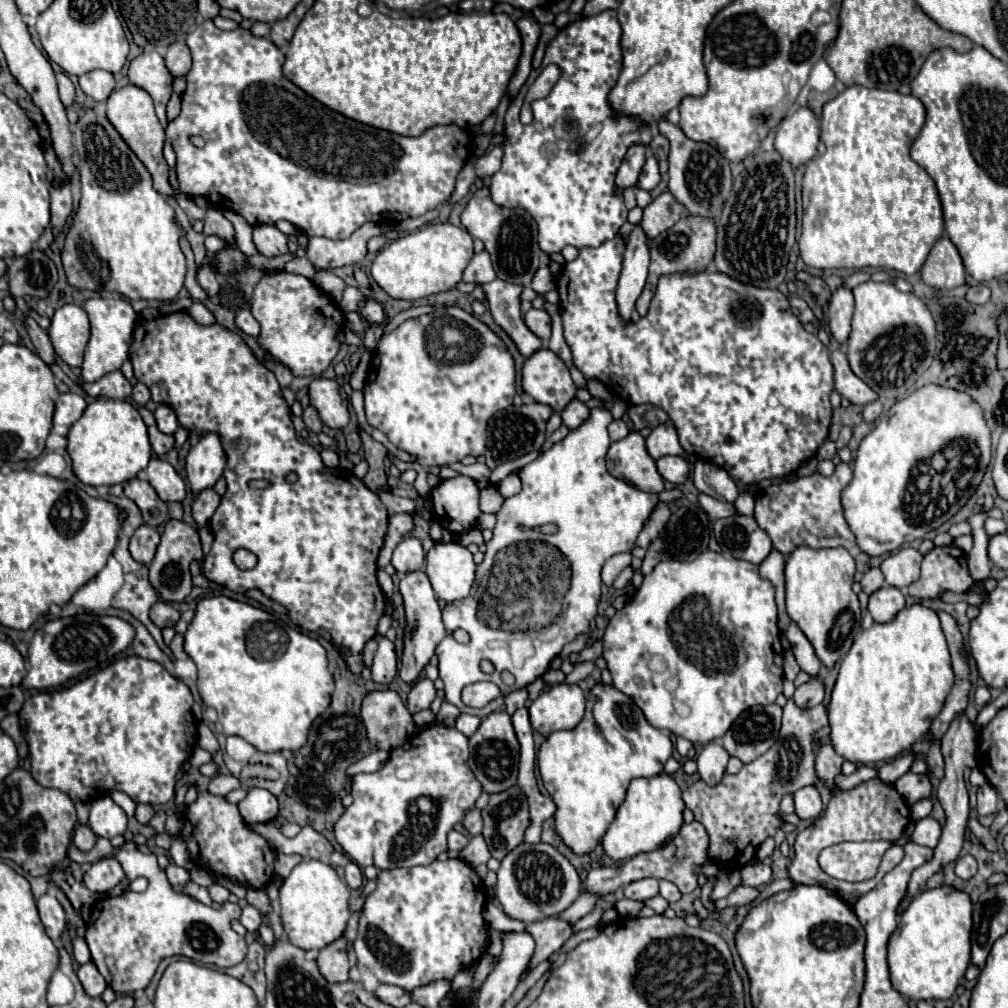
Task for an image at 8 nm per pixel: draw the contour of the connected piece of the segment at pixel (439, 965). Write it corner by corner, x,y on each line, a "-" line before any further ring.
447,858
447,860
435,860
427,866
413,866
413,868
393,868
393,870
381,870
377,874
377,888
365,896
365,904
361,908
361,918
359,918
359,930
357,930
357,938
353,942
353,950
355,950
355,956
357,956
357,964
367,968
371,974
375,974
375,978
381,982
381,984
393,984
393,986
399,986
407,992
413,992
415,988
421,988
421,986
427,986
427,984
433,984
437,980
453,980
457,972
473,966
479,956
485,952
487,948
487,926
485,926
485,920
483,920
483,906
487,902
487,896
483,894
483,882
481,878
477,876
477,872
461,858

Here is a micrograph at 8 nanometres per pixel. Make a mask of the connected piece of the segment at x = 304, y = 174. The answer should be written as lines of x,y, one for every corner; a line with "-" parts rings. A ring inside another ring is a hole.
205,20
185,42
193,56
193,68
185,78
187,88
181,102
181,114
165,128
167,140
177,154
179,186
185,194
203,196
211,206
215,198
215,202
241,214
251,226
287,220
305,236
343,240
365,222
399,224
409,216
421,216
445,202
453,192
457,172
463,168
465,158
471,155
469,147
473,146
473,133
453,124
433,126
419,138
393,132
381,136
379,128
353,122
343,114
329,110
285,80
281,74
285,56
273,42
255,38
245,28
227,32
215,28
211,20
-
191,136
201,136
205,148
195,148

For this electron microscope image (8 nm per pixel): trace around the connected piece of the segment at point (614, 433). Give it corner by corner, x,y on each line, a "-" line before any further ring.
615,420
615,422
609,424
609,436
611,436
613,442
625,438
627,434
629,434
629,428
627,428
627,424
623,420

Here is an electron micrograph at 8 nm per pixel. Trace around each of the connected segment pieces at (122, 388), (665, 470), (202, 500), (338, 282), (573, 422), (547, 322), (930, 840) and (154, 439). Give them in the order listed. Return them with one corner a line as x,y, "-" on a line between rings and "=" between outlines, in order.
115,370
105,374
103,378
95,382
83,382
81,388
91,396
91,398
113,398
113,400
123,400
131,396
131,384
125,380
125,376
=
663,456
657,460
659,474
673,484
683,484
689,476
689,464
681,456
=
203,490
193,502
193,520
197,522
197,526
205,526
219,504
221,496
215,490
=
317,270
313,280
321,284
323,292
325,292
333,302
339,302
339,300
341,300
341,294
343,294
343,290
345,290
345,282
343,282
341,278
337,278
337,276
331,274
331,272
=
573,398
573,400
565,406
565,410
561,412
561,416
563,416
563,424
565,424
567,428
577,428
577,426
589,416
589,408
587,408
587,404
583,404
583,402
579,402
577,398
=
531,308
525,314
525,324
537,338
541,338
543,342
549,340
549,336
551,336
551,316
545,310
=
923,818
923,820
915,822
915,830
913,830
913,842
915,844
935,848
939,836
941,836
941,826
937,820
=
149,426
149,442
151,442
151,448
157,456
165,456
173,448
175,440
169,434
163,434
157,426

